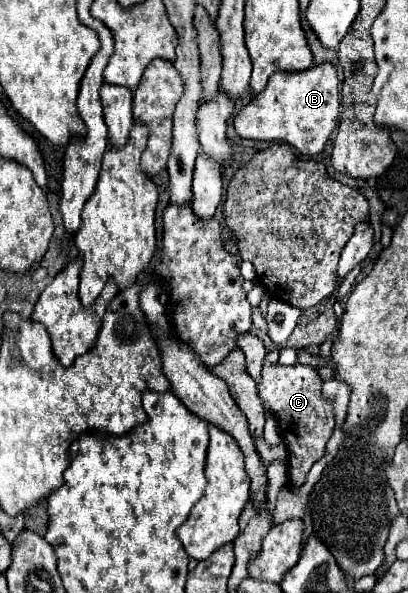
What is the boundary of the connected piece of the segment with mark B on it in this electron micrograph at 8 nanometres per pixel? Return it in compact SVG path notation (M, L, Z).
M321 63L301 73L273 73L265 91L255 95L253 101L235 115L235 131L245 139L281 141L303 155L317 155L337 125L339 107L339 77L335 65Z

